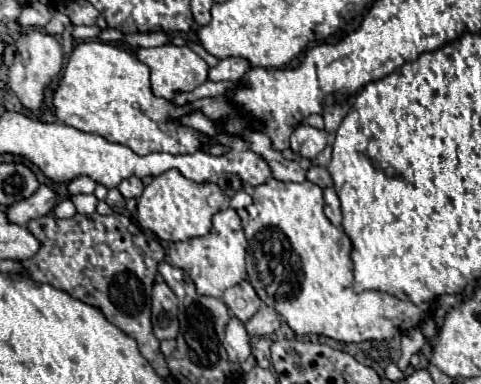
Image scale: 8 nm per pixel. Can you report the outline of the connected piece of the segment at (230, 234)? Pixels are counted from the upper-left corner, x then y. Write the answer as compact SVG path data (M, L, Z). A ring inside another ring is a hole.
M231 208L221 210L213 216L213 228L207 236L169 244L171 264L189 274L189 278L195 282L197 294L213 296L213 298L221 298L227 288L247 278L245 254L247 254L247 240L241 228L241 220L237 212Z

